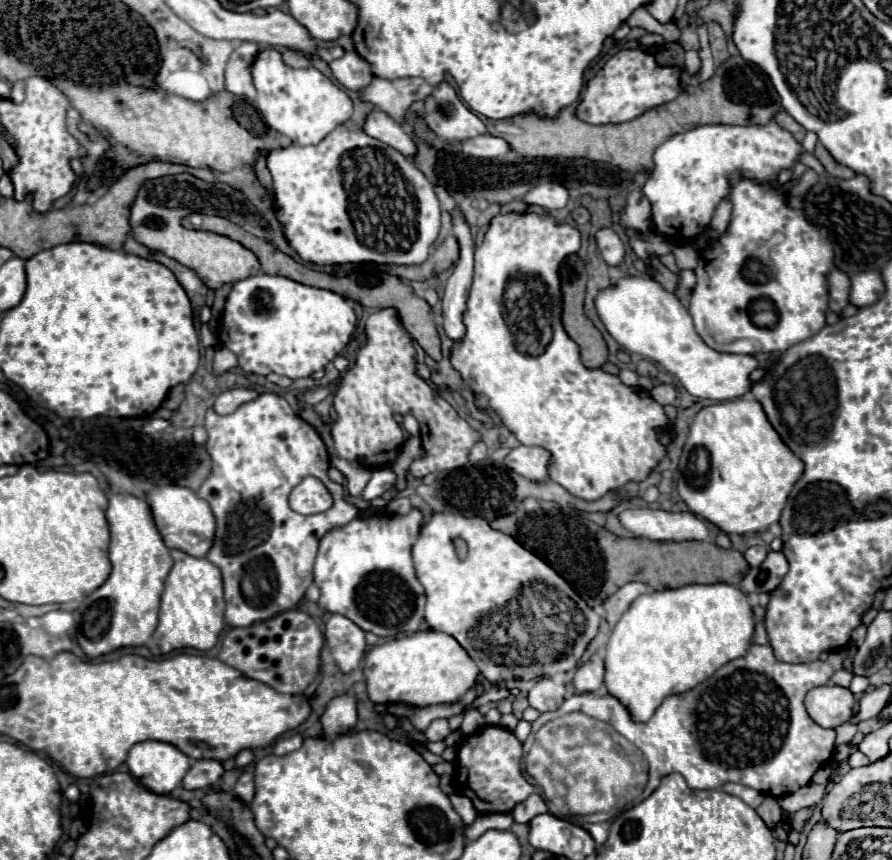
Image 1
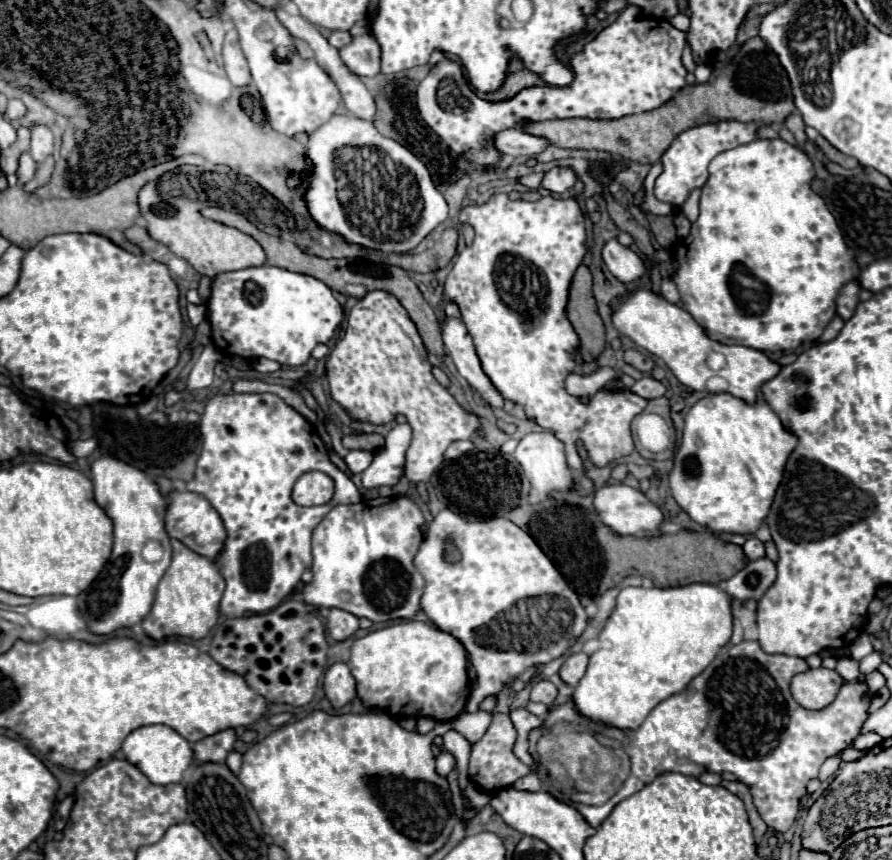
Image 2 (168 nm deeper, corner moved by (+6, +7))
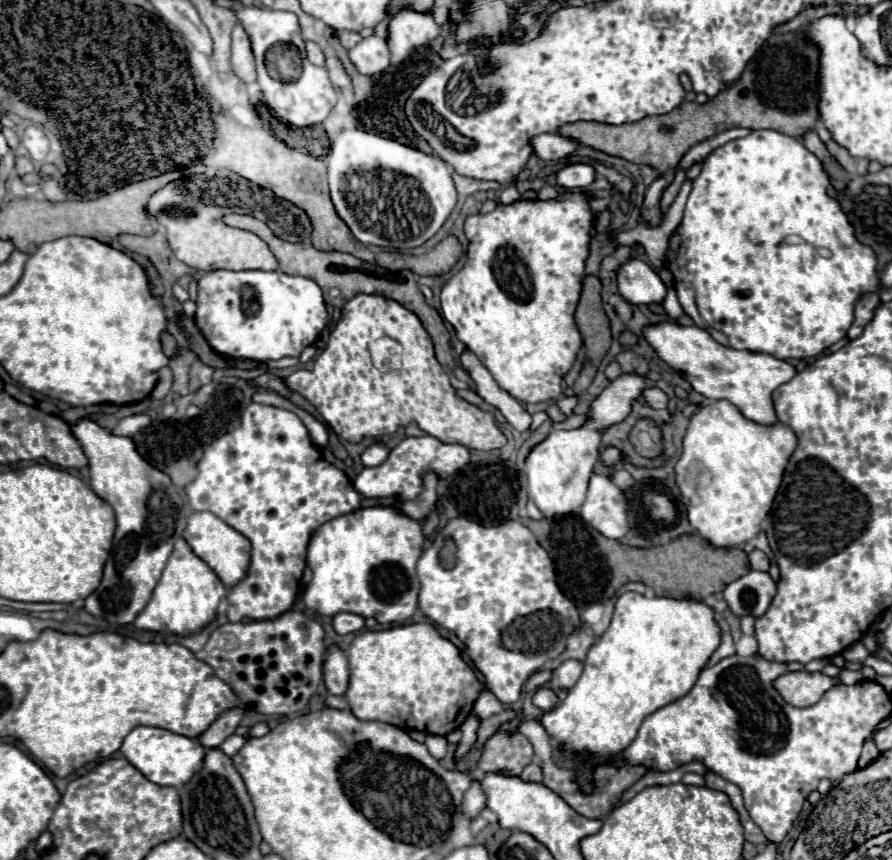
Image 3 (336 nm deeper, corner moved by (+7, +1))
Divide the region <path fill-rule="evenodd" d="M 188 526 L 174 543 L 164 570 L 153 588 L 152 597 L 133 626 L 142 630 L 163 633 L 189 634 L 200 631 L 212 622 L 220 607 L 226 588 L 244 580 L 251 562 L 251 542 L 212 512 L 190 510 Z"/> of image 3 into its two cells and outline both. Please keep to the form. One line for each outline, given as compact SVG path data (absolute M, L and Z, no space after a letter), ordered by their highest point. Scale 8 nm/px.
M190 510L188 526L183 526L182 536L196 556L202 558L220 578L226 588L232 588L244 580L251 562L251 542L244 534L234 530L212 512Z
M181 536L174 543L160 580L153 588L152 597L149 597L148 604L145 604L132 624L140 633L143 633L142 630L152 630L158 632L157 635L194 633L212 622L219 611L220 598L224 594L226 586L214 570L194 554L191 546Z

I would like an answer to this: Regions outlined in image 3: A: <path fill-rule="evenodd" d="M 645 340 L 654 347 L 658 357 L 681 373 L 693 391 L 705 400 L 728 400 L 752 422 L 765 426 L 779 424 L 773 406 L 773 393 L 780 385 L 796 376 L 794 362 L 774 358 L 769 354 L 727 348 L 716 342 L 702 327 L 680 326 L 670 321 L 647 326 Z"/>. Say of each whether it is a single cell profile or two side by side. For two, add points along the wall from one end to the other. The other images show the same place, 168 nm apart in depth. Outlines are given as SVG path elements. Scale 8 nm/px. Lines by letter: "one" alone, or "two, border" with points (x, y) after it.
A: one

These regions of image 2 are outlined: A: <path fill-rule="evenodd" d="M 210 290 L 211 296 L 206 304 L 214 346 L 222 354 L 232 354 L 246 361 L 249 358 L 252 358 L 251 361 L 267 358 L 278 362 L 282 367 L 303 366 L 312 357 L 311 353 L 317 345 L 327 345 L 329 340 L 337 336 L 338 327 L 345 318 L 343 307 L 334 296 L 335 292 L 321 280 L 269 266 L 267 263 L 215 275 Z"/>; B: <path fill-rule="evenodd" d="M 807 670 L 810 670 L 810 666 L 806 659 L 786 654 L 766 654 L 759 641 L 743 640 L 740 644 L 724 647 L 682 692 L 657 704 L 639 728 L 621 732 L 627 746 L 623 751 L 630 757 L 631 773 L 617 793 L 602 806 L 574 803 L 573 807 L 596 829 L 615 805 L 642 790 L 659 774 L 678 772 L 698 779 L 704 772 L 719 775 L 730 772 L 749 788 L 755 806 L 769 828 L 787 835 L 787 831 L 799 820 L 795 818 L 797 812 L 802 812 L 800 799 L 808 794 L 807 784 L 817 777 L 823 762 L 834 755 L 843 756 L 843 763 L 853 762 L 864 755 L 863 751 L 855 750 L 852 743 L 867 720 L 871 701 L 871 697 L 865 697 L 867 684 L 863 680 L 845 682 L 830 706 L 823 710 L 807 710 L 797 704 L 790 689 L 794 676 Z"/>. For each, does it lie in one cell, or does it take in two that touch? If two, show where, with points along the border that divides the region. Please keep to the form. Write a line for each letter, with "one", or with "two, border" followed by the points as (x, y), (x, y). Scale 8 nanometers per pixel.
A: one
B: one

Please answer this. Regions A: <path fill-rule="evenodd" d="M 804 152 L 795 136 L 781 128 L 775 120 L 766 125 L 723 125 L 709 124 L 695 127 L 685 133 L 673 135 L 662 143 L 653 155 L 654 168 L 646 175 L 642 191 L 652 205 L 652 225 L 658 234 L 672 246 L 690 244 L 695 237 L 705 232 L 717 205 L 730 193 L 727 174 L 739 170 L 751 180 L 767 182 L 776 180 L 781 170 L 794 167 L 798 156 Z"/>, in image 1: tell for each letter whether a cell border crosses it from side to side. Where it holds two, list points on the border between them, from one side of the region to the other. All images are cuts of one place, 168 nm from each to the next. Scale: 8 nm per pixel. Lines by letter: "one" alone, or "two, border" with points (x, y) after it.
A: one

